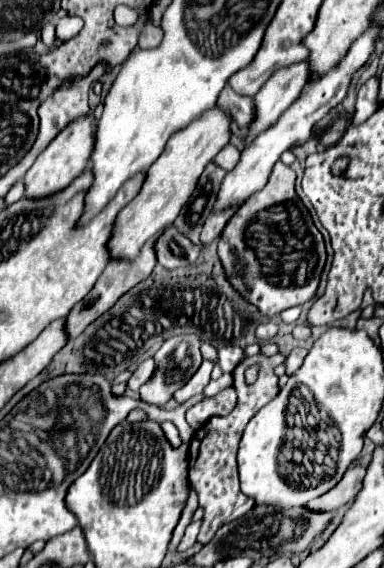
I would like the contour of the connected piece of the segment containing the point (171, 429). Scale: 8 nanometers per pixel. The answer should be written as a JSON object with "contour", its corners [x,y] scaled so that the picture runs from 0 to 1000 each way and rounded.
{"contour":[[[424,741],[424,745],[419,745],[419,755],[424,755],[430,769],[440,773],[440,780],[445,780],[451,787],[466,787],[466,783],[471,783],[471,769],[466,769],[466,759],[461,759],[456,745],[445,745],[445,741]]]}

